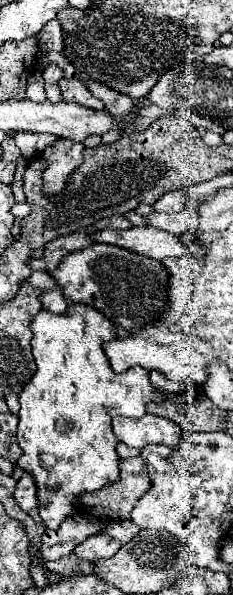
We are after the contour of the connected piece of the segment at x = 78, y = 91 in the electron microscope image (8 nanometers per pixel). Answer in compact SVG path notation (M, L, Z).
M61 78L59 88L61 88L61 96L63 96L65 102L75 102L75 104L81 104L81 106L87 106L87 108L93 108L93 110L105 108L105 104L101 100L97 100L79 78L71 78L71 80Z

